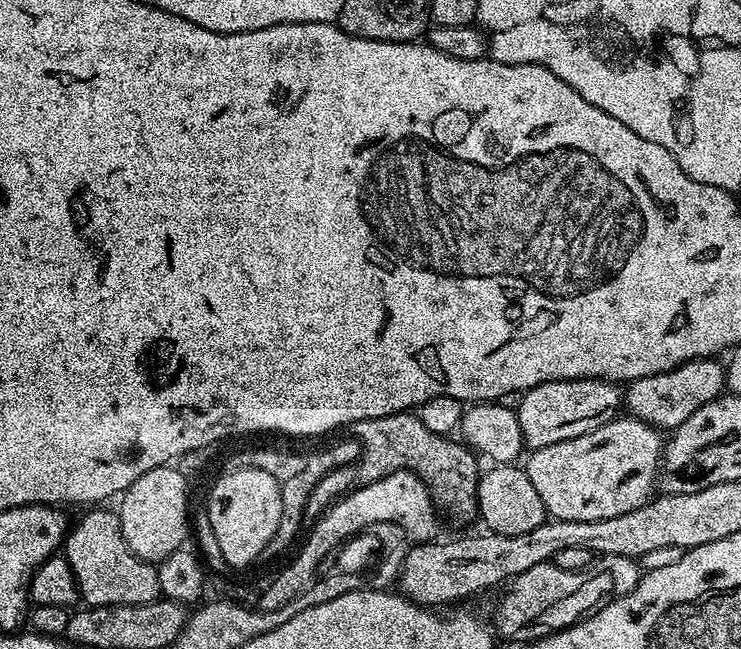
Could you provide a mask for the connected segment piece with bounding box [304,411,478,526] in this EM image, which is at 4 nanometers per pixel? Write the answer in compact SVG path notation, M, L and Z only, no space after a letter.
M411 411L395 412L373 420L357 420L354 431L356 431L355 439L360 441L362 449L359 458L346 466L330 470L330 474L326 474L326 478L322 478L318 486L314 486L310 498L306 501L305 525L315 524L336 501L347 496L349 492L358 490L378 478L388 476L391 472L396 472L396 464L416 464L416 468L420 468L420 472L428 476L428 456L432 456L432 460L440 464L440 472L444 472L444 480L448 480L452 488L456 488L456 484L464 488L464 492L460 492L460 500L456 500L456 504L460 504L460 512L472 512L472 494L476 491L478 483L478 471L476 472L478 456L459 439L456 441L456 438L439 436L426 430L426 426L422 426L419 415Z

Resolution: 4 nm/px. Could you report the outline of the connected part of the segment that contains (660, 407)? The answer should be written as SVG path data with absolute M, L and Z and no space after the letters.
M716 358L688 360L669 372L650 374L646 378L638 378L627 385L622 400L627 411L636 419L652 425L657 430L674 430L694 414L706 402L717 400L725 391L724 364Z

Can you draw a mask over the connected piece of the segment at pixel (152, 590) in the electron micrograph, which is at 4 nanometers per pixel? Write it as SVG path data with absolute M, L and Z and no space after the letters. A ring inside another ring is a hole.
M96 506L80 521L73 523L64 537L62 555L68 559L70 570L74 570L80 600L88 606L107 604L145 604L161 599L160 583L156 568L138 558L126 546L122 538L122 522L115 511L108 506Z

